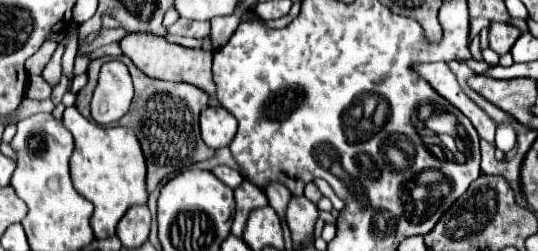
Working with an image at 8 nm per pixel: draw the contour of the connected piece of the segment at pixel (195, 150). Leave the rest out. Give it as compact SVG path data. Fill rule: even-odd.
M124 56L124 64L132 74L134 90L136 90L132 108L126 116L128 122L124 126L132 128L142 144L148 164L146 184L148 184L148 192L152 192L168 174L180 172L186 166L192 166L196 162L214 156L214 150L204 144L198 128L198 116L202 108L208 106L208 94L204 94L200 88L188 82L166 82L166 80L150 78L140 68L136 68L128 56Z

